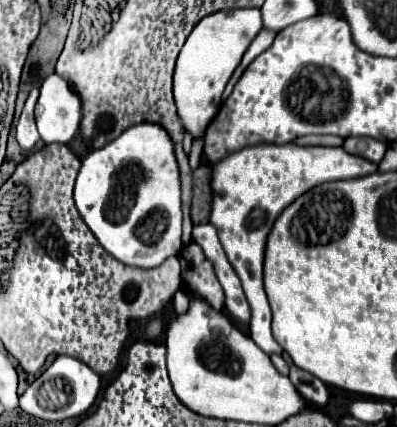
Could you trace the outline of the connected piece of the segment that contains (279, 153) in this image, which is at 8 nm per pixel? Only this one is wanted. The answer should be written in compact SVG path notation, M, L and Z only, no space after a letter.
M296 143L286 145L252 145L240 151L230 153L228 157L216 161L212 165L212 209L210 209L210 223L218 231L218 239L232 263L234 271L238 273L248 305L250 305L250 337L254 343L268 355L282 353L280 345L276 345L272 331L270 331L270 305L262 285L262 259L264 259L264 245L266 237L280 215L296 197L306 193L308 189L324 183L324 181L338 181L338 179L352 179L364 177L374 173L378 167L362 159L358 155L346 153L342 147L302 147Z

